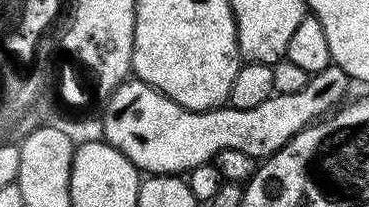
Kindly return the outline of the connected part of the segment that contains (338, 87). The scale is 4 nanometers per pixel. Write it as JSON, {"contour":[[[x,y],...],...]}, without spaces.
{"contour":[[[331,64],[323,71],[312,74],[302,90],[268,97],[259,103],[259,107],[196,110],[175,103],[146,81],[130,79],[124,81],[114,93],[108,94],[105,113],[102,112],[99,118],[103,123],[104,140],[118,149],[138,170],[149,175],[185,175],[190,169],[210,164],[219,151],[228,149],[247,151],[247,155],[258,159],[271,156],[282,149],[299,130],[344,102],[349,85],[351,78],[338,65]]]}

